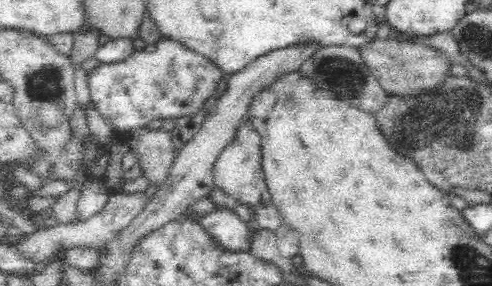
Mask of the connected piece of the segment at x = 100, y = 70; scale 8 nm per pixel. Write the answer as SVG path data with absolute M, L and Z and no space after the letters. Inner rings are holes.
M169 38L138 44L130 57L114 63L101 63L88 74L92 102L104 115L112 132L122 139L126 139L132 129L146 126L152 120L176 120L201 112L222 79L224 70L215 61Z

